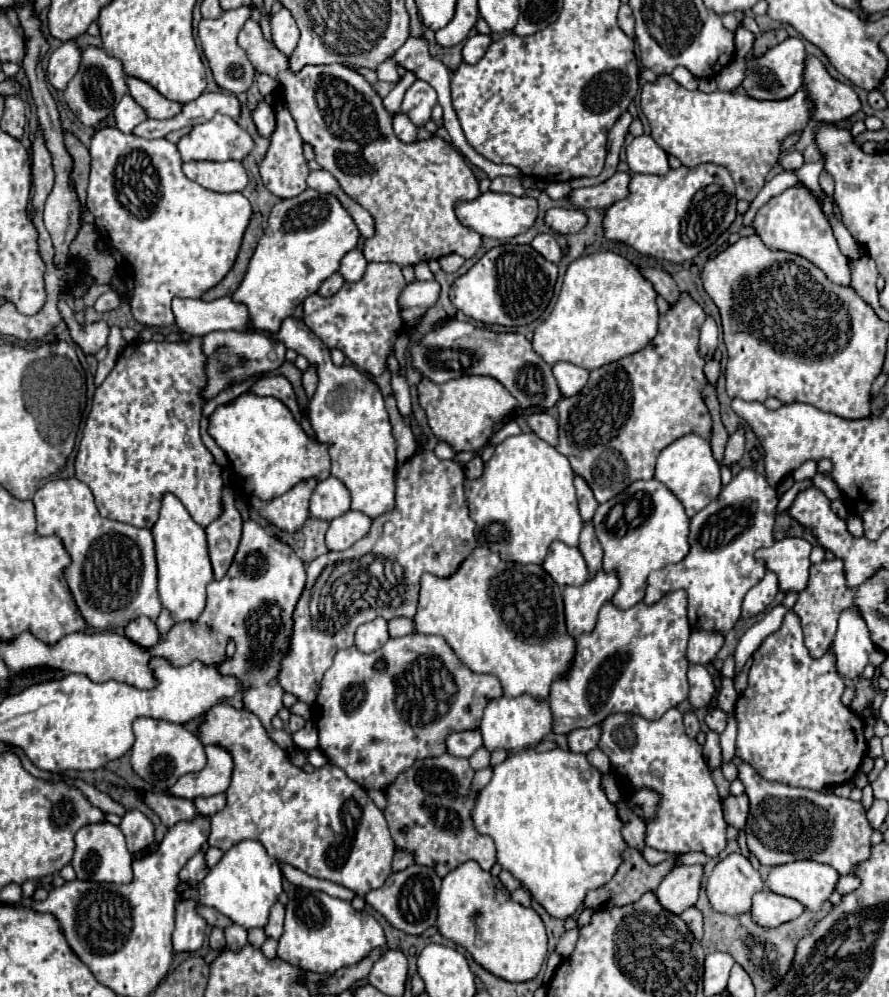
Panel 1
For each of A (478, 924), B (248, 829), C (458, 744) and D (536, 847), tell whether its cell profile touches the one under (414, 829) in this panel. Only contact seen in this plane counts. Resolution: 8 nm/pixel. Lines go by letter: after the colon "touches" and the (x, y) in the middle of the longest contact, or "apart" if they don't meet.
A: touches (465, 862)
B: touches (388, 829)
C: touches (455, 756)
D: touches (480, 832)

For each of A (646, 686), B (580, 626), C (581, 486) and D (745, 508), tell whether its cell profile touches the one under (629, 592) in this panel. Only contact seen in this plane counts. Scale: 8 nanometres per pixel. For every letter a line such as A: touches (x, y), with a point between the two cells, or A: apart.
A: touches (624, 608)
B: touches (618, 579)
C: touches (595, 511)
D: touches (671, 563)

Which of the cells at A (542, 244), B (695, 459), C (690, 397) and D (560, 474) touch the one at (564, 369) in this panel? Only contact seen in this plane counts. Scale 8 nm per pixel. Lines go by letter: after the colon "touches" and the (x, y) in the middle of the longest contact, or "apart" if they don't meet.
A: apart
B: apart
C: touches (581, 389)
D: apart

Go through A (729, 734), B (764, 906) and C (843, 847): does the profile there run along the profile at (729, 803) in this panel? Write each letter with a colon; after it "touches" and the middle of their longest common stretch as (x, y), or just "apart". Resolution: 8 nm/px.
A: apart
B: apart
C: touches (748, 810)

